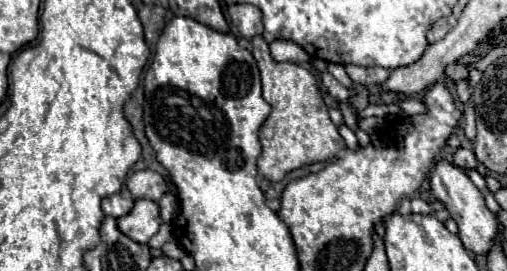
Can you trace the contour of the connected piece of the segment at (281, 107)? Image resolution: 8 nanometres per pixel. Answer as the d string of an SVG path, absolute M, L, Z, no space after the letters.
M255 36L251 42L253 56L261 70L263 98L271 106L271 114L259 131L259 140L263 146L263 152L257 160L259 174L269 182L279 182L295 168L335 158L345 148L345 142L327 114L327 106L315 82L315 74L293 62L275 62L271 58L269 44L261 36Z

